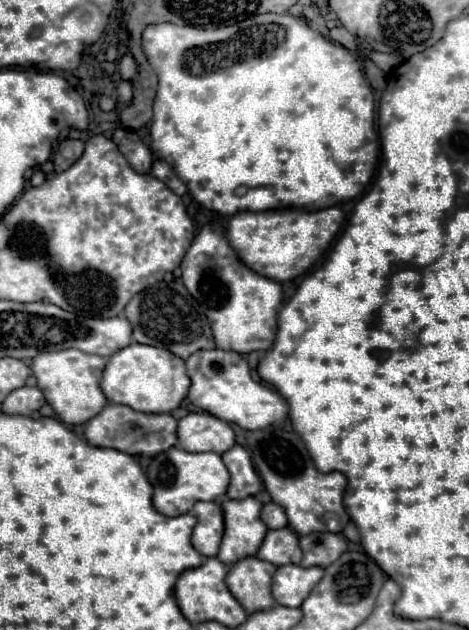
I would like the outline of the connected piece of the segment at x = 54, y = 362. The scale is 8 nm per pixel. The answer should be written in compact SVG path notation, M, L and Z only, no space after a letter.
M79 349L37 353L37 357L31 361L31 371L37 377L37 387L43 391L45 401L53 407L57 417L67 425L77 425L77 409L81 425L107 405L107 399L97 385L97 381L101 381L101 369L105 369L105 357L81 353Z

